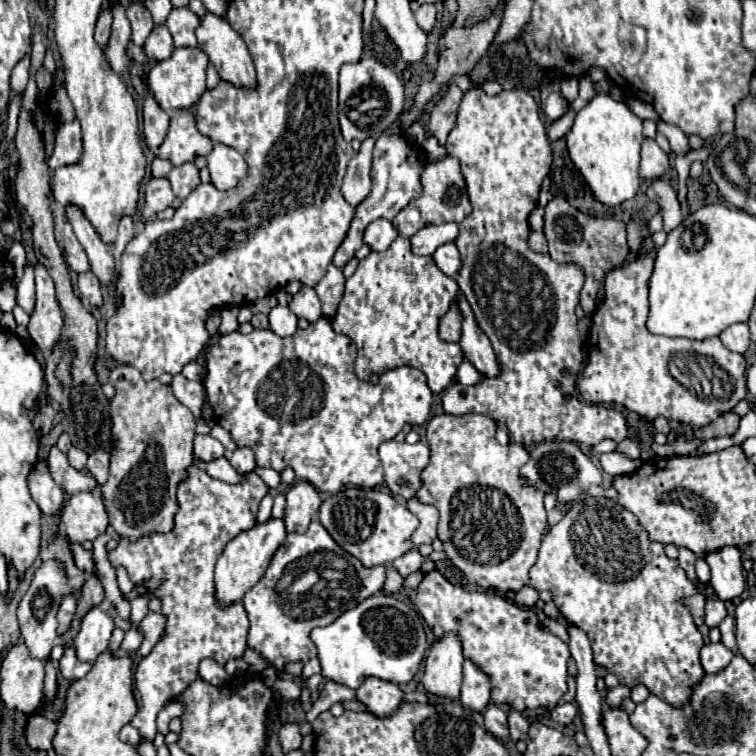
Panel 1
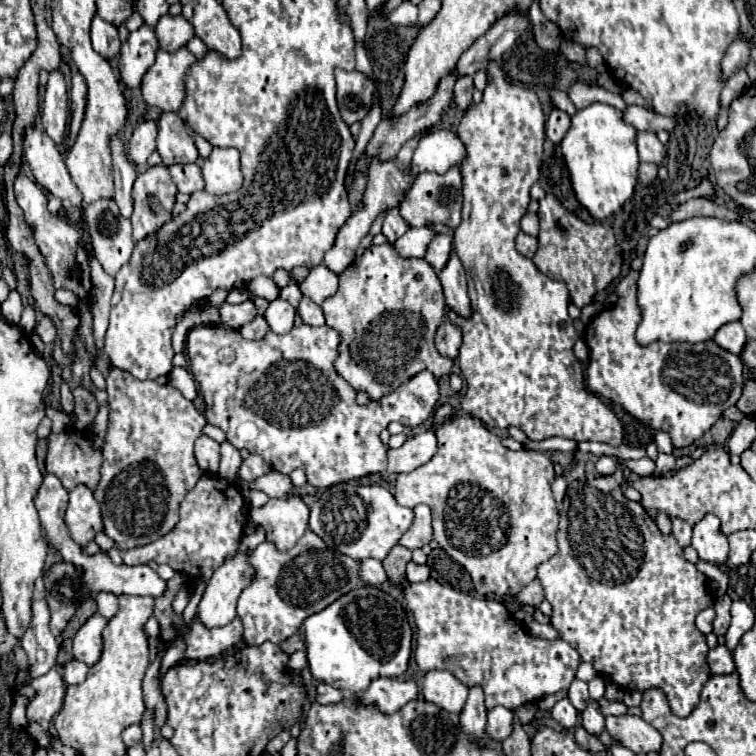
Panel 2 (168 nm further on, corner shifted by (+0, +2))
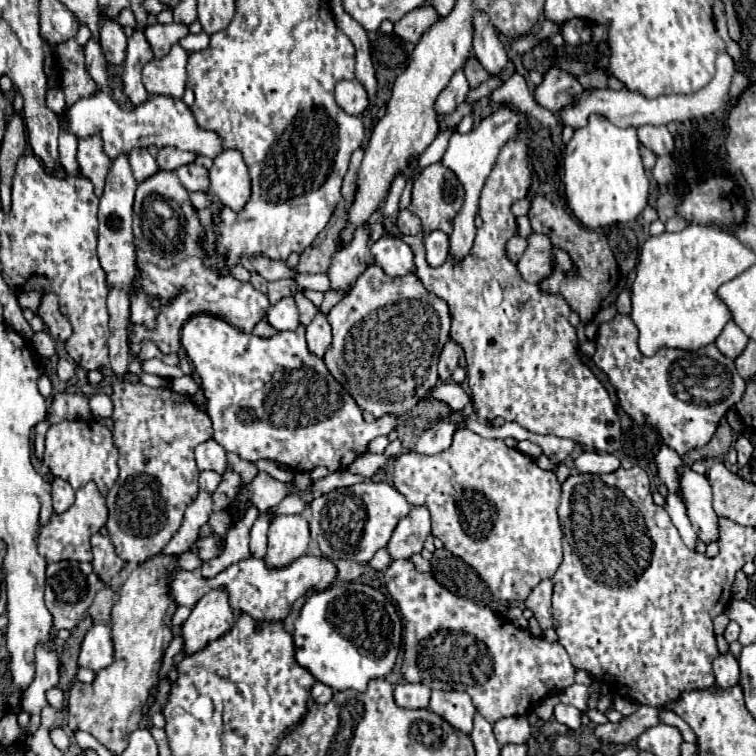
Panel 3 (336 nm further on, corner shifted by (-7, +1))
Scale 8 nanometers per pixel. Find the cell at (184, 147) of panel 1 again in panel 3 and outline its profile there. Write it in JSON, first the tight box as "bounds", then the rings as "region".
{"bounds":[157,149,195,171],"region":[[[159,149],[159,155],[157,155],[157,165],[159,169],[167,169],[167,171],[173,171],[181,165],[189,165],[195,161],[195,153],[189,153],[189,151],[181,151],[181,149]]]}

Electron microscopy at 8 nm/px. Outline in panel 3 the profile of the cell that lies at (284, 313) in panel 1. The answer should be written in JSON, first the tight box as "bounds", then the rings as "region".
{"bounds":[267,297,299,331],"region":[[[283,297],[275,307],[271,307],[267,321],[277,331],[295,331],[299,327],[299,313],[293,297]]]}

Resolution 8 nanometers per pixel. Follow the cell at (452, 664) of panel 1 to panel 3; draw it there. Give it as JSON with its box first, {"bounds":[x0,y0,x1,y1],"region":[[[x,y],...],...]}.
{"bounds":[431,691,475,735],"region":[[[433,691],[431,695],[431,711],[449,721],[455,729],[469,735],[473,729],[475,707],[467,693],[457,691]]]}

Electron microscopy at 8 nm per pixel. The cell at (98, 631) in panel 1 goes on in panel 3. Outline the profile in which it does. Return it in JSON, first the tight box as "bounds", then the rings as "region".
{"bounds":[79,625,113,671],"region":[[[93,625],[81,645],[79,667],[101,671],[113,663],[113,641],[109,625]]]}

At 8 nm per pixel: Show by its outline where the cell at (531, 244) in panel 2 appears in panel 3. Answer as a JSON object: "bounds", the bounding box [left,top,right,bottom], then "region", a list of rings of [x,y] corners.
{"bounds":[505,235,527,263],"region":[[[513,235],[507,241],[507,245],[505,245],[505,255],[509,257],[509,261],[517,263],[521,259],[521,255],[523,255],[525,249],[527,249],[527,241],[523,237],[519,237],[519,235]]]}

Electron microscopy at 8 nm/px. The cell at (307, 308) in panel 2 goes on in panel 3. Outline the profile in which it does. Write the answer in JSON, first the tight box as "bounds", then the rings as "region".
{"bounds":[307,311,331,359],"region":[[[321,311],[315,315],[311,325],[307,327],[307,345],[309,345],[309,351],[321,359],[327,347],[331,345],[331,327],[327,323],[327,317]]]}

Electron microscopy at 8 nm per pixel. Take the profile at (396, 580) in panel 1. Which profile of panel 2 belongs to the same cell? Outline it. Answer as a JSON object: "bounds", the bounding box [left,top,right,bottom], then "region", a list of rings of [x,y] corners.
{"bounds":[362,560,388,586],"region":[[[362,560],[362,580],[370,586],[378,586],[378,584],[384,584],[388,580],[386,572],[384,572],[384,566],[380,560]]]}

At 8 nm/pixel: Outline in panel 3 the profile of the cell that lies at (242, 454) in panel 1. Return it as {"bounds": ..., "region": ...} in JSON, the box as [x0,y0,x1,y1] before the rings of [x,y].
{"bounds":[251,473,309,517],"region":[[[257,473],[251,483],[251,503],[259,509],[259,515],[273,517],[275,505],[279,505],[287,495],[305,489],[309,483],[309,473],[295,473],[295,479],[291,483],[281,483],[267,473]]]}

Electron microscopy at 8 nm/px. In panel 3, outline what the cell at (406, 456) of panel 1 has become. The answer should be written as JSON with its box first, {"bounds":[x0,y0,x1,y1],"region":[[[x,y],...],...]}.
{"bounds":[415,421,457,455],"region":[[[453,421],[435,423],[431,429],[427,429],[419,437],[419,441],[415,445],[415,451],[417,453],[425,453],[425,455],[433,455],[433,453],[441,453],[441,451],[449,449],[455,429],[457,429],[457,425]]]}

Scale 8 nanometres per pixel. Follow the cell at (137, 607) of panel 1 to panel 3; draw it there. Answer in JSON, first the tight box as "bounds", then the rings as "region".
{"bounds":[179,551,201,571],"region":[[[185,551],[185,553],[181,553],[181,557],[179,557],[179,567],[187,569],[187,571],[195,571],[195,569],[201,567],[201,559],[199,559],[195,553]]]}

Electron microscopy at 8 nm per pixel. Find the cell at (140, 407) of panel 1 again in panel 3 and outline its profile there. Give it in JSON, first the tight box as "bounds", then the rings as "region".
{"bounds":[107,379,213,565],"region":[[[123,379],[115,381],[113,385],[113,395],[111,401],[115,405],[113,411],[113,437],[115,445],[119,449],[119,479],[107,493],[107,507],[109,507],[109,521],[107,521],[107,531],[109,539],[113,541],[117,555],[127,563],[127,565],[139,565],[145,559],[159,555],[163,547],[171,541],[171,537],[179,531],[183,523],[183,513],[185,509],[195,501],[199,493],[197,477],[199,469],[195,463],[195,447],[213,435],[211,419],[207,413],[199,411],[189,397],[183,397],[171,389],[153,389],[143,383],[127,383]]]}

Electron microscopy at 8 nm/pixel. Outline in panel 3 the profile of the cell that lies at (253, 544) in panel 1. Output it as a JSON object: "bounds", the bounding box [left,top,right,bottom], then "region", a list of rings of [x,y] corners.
{"bounds":[181,589,235,655],"region":[[[213,589],[203,595],[191,609],[191,615],[181,625],[183,653],[193,655],[205,649],[211,641],[225,635],[235,623],[235,613],[223,589]]]}

